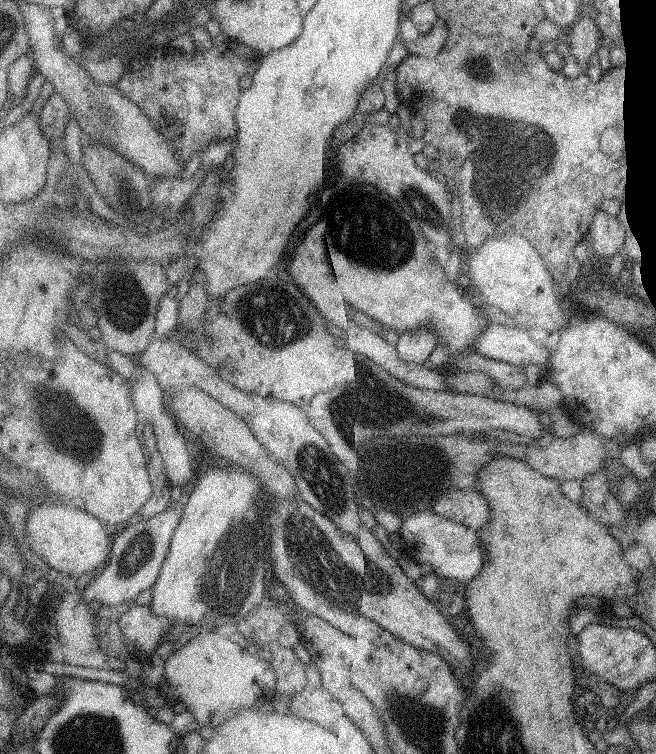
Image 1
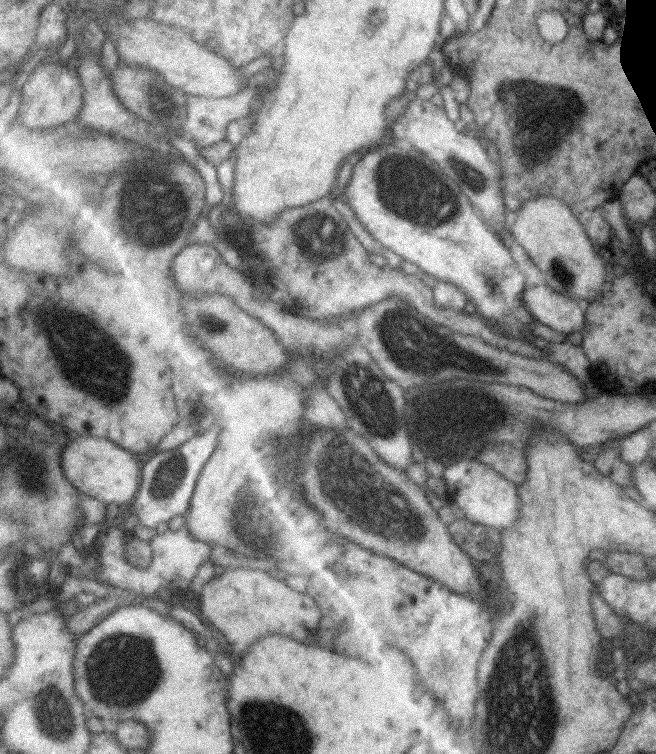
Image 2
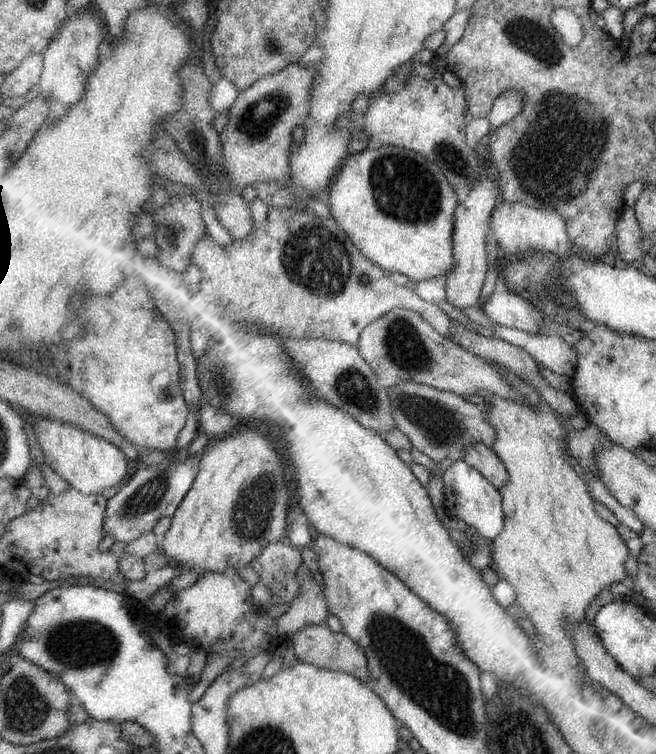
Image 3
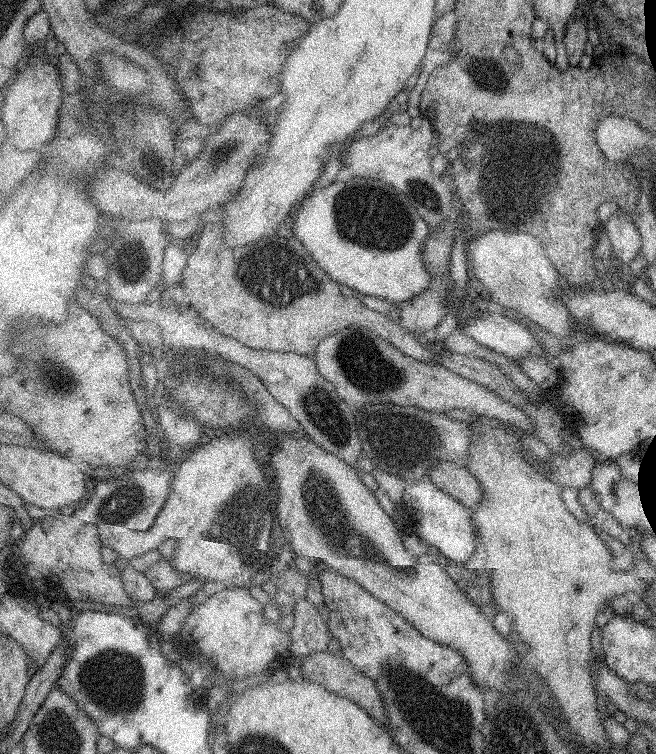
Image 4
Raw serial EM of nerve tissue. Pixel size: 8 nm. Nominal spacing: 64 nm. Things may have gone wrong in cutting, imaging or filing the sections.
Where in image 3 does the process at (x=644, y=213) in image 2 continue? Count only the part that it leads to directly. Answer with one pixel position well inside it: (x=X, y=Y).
(x=650, y=210)

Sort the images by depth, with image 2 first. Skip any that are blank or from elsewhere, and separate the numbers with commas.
2, 1, 4, 3

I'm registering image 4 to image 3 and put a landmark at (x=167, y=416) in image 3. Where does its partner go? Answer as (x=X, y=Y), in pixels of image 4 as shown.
(x=127, y=435)

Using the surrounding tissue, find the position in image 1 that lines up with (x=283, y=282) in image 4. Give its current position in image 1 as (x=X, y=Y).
(x=277, y=322)

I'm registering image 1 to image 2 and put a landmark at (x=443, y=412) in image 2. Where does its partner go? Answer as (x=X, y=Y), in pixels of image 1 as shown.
(x=399, y=469)

